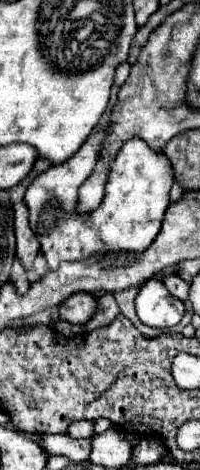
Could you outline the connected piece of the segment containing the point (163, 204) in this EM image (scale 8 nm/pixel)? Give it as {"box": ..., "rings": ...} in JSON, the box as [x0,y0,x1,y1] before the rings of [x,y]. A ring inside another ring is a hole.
{"box":[24,130,174,270],"rings":[[[106,130],[90,136],[72,158],[58,166],[50,166],[26,190],[24,204],[30,210],[30,228],[40,242],[40,250],[50,270],[56,270],[60,262],[88,260],[96,254],[104,266],[132,264],[134,258],[128,256],[142,254],[160,232],[164,212],[170,204],[168,194],[174,184],[172,166],[162,152],[150,150],[140,138],[128,140],[116,154],[106,180],[102,204],[90,214],[76,212],[78,186],[94,170],[104,136]]]}

